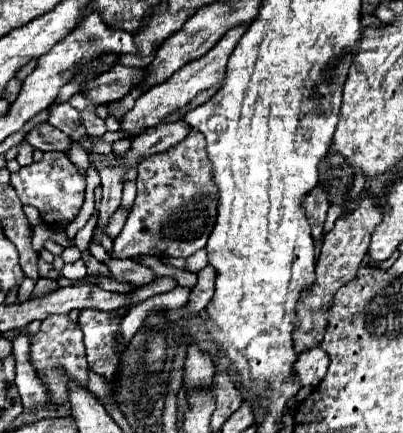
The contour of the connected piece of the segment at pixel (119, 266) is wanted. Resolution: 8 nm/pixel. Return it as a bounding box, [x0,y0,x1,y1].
[106,258,156,286]

